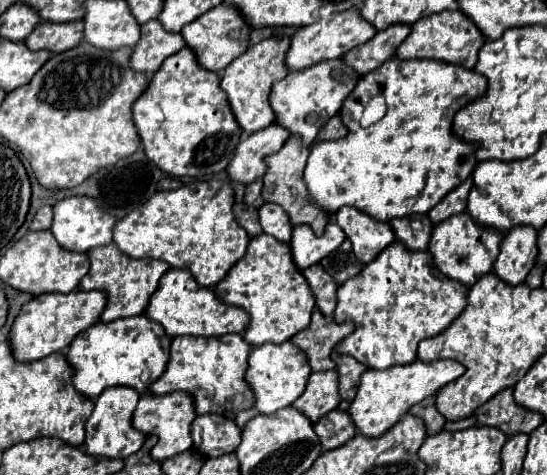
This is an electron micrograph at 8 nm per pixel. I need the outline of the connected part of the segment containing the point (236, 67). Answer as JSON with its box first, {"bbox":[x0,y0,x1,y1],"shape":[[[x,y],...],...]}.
{"bbox":[222,37,290,131],"shape":[[[270,37],[260,41],[258,45],[250,45],[244,55],[240,55],[236,61],[232,61],[224,73],[222,73],[222,89],[228,95],[228,101],[232,105],[232,111],[236,115],[236,121],[244,131],[260,131],[274,123],[274,111],[270,107],[268,95],[272,89],[272,83],[278,79],[284,79],[288,75],[288,67],[284,63],[284,57],[290,49],[290,37]]]}

